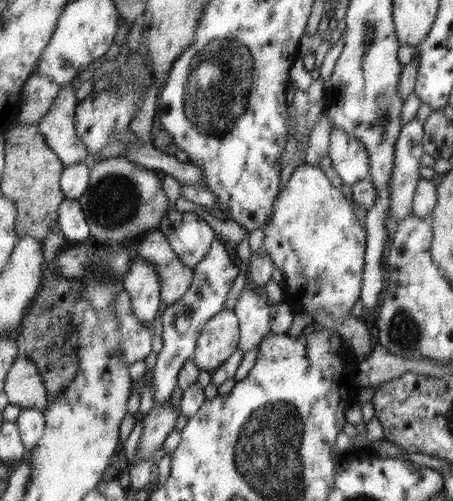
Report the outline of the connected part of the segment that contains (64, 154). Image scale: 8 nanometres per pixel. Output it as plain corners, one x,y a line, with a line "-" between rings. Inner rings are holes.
67,85
60,86
52,108
41,118
37,127
60,161
70,166
89,160
88,150
80,140
74,124
75,108
78,104
76,90
67,88

